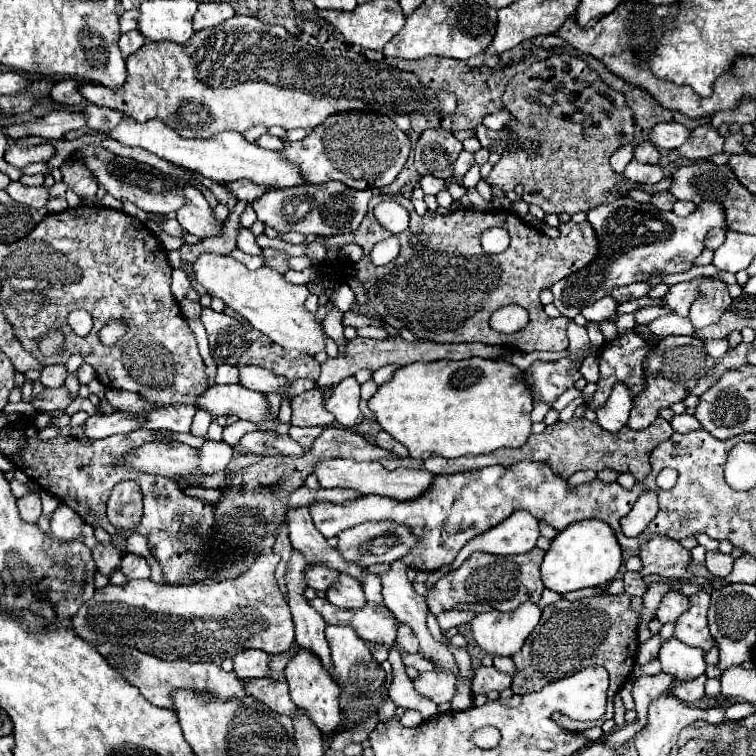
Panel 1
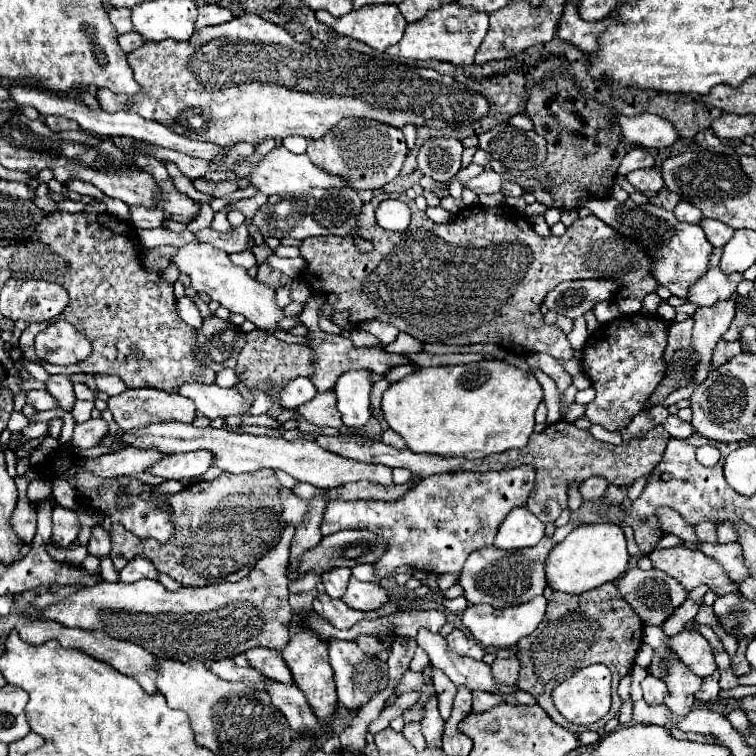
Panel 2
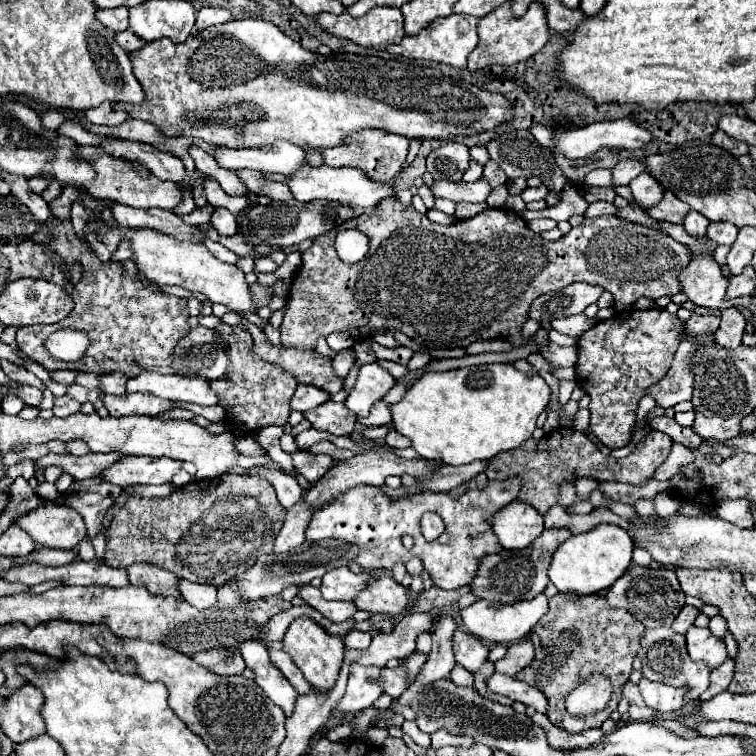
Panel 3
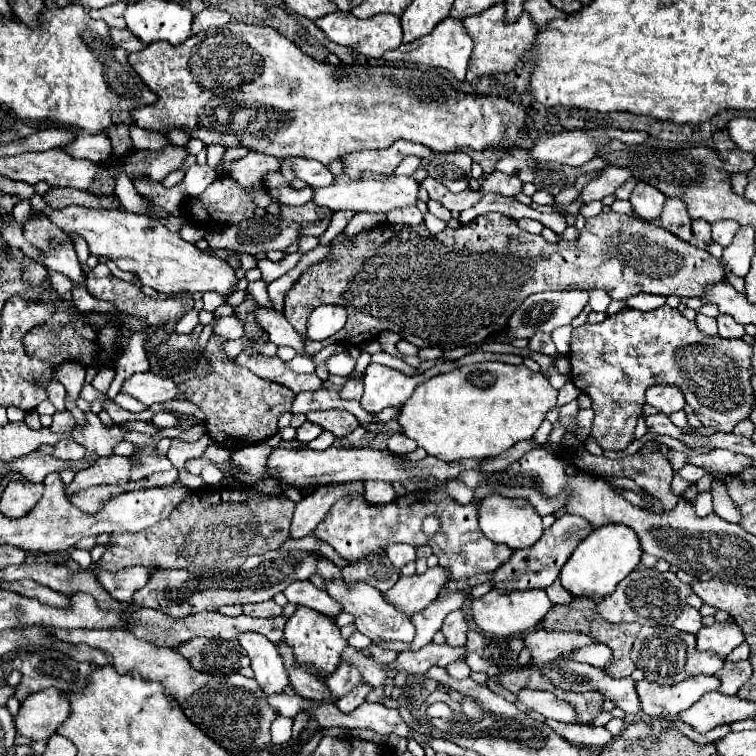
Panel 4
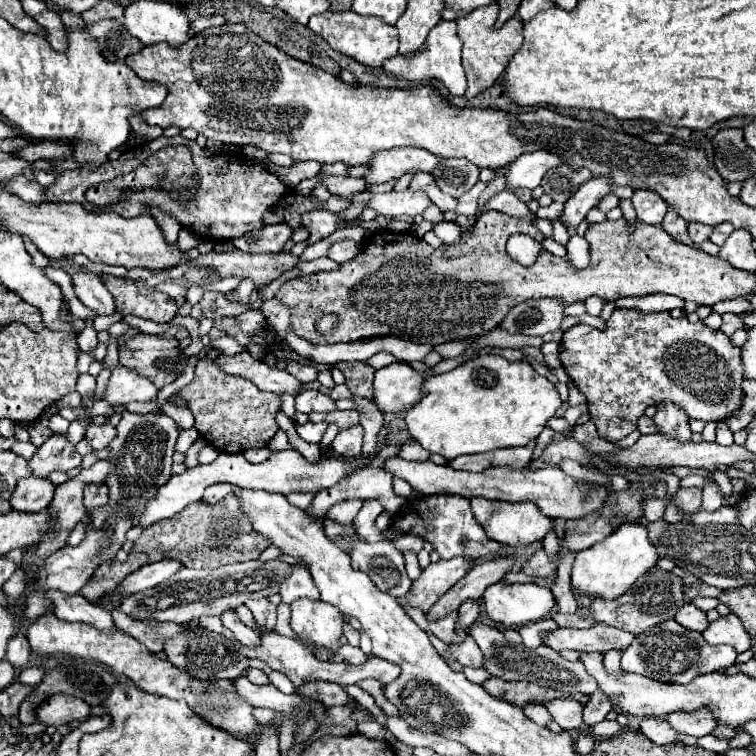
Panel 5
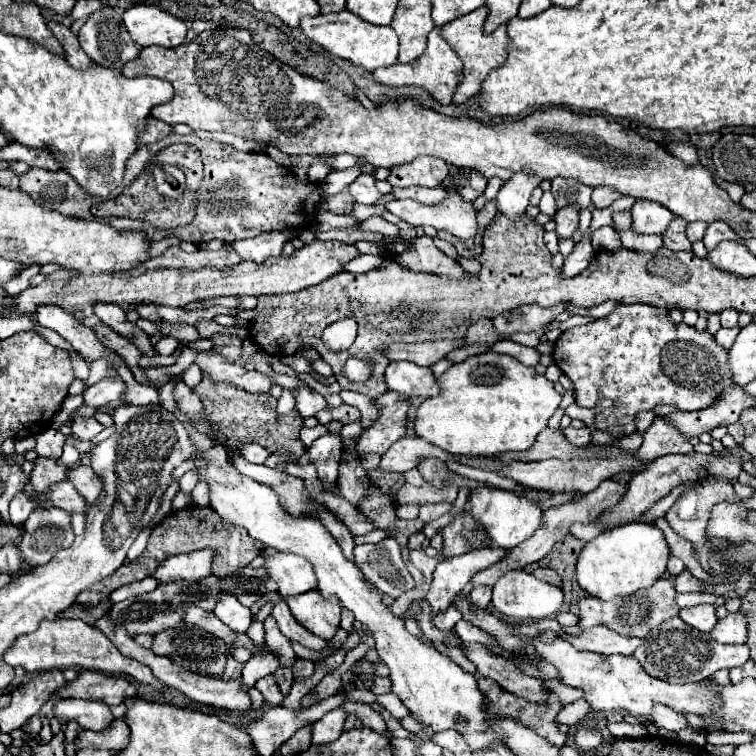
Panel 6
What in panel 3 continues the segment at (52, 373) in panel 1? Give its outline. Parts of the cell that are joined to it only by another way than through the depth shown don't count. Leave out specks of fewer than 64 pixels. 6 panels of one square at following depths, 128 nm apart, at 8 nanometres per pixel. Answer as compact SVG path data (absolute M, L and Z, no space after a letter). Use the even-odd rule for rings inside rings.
M68 394L62 396L62 398L56 398L54 408L52 408L54 416L70 416L70 414L74 414L78 410L80 410L80 402L76 402L74 398L70 398Z

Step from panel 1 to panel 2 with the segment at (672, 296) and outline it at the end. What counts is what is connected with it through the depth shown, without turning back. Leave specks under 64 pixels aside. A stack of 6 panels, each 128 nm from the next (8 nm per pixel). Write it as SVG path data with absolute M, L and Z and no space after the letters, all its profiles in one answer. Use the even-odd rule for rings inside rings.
M710 268L706 276L702 276L690 290L688 302L700 306L712 306L720 300L730 300L736 292L736 286L742 282L742 274L724 274L720 268Z

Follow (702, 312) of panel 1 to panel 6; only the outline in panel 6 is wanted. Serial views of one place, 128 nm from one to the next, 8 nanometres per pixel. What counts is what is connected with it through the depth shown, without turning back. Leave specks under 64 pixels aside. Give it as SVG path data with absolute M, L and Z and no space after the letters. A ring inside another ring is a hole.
M656 418L654 424L644 432L644 444L636 452L636 456L644 462L652 462L664 454L672 454L676 448L676 454L692 454L694 448L672 424L666 424L664 420Z

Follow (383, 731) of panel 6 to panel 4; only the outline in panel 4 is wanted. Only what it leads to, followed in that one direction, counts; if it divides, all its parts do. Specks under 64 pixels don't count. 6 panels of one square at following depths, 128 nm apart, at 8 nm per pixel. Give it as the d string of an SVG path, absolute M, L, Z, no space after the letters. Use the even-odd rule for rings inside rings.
M292 668L288 672L288 676L290 676L290 684L296 694L310 698L310 700L316 700L316 702L336 702L336 700L332 700L332 694L328 692L328 688L324 688L322 680L312 676L310 672L304 672L300 668Z

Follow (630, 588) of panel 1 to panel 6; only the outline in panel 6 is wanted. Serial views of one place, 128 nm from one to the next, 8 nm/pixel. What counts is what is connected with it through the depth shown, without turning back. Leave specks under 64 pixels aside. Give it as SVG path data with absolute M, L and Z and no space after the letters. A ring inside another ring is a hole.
M660 578L660 580L656 580L656 584L652 584L652 588L644 588L640 592L634 592L632 596L624 596L624 598L616 598L616 600L600 600L594 596L584 596L578 602L578 614L580 614L578 628L584 630L584 628L604 624L618 634L644 638L652 628L658 628L664 620L678 616L680 608L674 602L674 594L676 594L674 582L668 578Z

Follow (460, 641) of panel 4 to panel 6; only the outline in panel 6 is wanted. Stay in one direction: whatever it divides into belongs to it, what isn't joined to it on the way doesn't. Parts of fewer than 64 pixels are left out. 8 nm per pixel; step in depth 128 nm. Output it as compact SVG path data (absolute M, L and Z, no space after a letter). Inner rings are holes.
M474 586L474 590L470 592L470 600L476 608L488 608L490 600L492 600L492 588L488 586Z

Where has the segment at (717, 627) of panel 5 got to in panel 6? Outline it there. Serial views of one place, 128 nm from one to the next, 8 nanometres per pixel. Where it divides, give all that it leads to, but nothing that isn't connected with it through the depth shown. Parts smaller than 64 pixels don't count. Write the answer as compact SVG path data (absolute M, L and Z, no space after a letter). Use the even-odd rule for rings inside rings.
M742 612L728 614L724 620L718 620L710 636L722 644L744 644L746 642L748 620Z

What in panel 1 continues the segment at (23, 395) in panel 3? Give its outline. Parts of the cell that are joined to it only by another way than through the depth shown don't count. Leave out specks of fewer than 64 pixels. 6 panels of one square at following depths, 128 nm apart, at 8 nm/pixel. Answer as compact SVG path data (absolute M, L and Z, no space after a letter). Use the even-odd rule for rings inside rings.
M66 386L56 388L56 390L44 390L40 396L32 400L36 412L52 412L52 410L66 410L68 404L72 402Z

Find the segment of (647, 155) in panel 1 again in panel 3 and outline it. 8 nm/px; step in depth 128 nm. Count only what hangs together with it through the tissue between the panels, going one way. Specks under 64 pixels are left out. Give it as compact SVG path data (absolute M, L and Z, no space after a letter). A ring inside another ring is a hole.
M622 160L612 170L612 184L614 186L628 186L642 172L644 172L642 162L638 162L638 160Z

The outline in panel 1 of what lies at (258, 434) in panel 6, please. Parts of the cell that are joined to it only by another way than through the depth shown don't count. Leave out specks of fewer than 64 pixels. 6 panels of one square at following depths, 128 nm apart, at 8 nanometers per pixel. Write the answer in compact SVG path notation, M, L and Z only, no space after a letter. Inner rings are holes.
M260 336L250 344L248 352L240 356L238 364L252 364L260 368L268 368L280 376L288 378L310 378L318 380L320 364L314 356L296 350L284 350L282 346L268 340L268 336Z

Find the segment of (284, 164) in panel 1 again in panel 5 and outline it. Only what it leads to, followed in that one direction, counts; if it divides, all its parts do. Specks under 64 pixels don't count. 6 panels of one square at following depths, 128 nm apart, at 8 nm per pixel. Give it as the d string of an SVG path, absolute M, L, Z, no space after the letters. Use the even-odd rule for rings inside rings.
M386 192L386 194L370 194L368 206L378 210L382 216L420 216L430 206L430 198L424 192Z

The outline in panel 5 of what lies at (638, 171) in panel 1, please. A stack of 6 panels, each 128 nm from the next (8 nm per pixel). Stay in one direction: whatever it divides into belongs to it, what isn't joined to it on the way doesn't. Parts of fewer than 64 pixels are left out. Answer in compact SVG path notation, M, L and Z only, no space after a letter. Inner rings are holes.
M636 190L632 196L632 204L636 210L636 216L644 224L662 224L664 214L668 210L666 202L652 190Z

